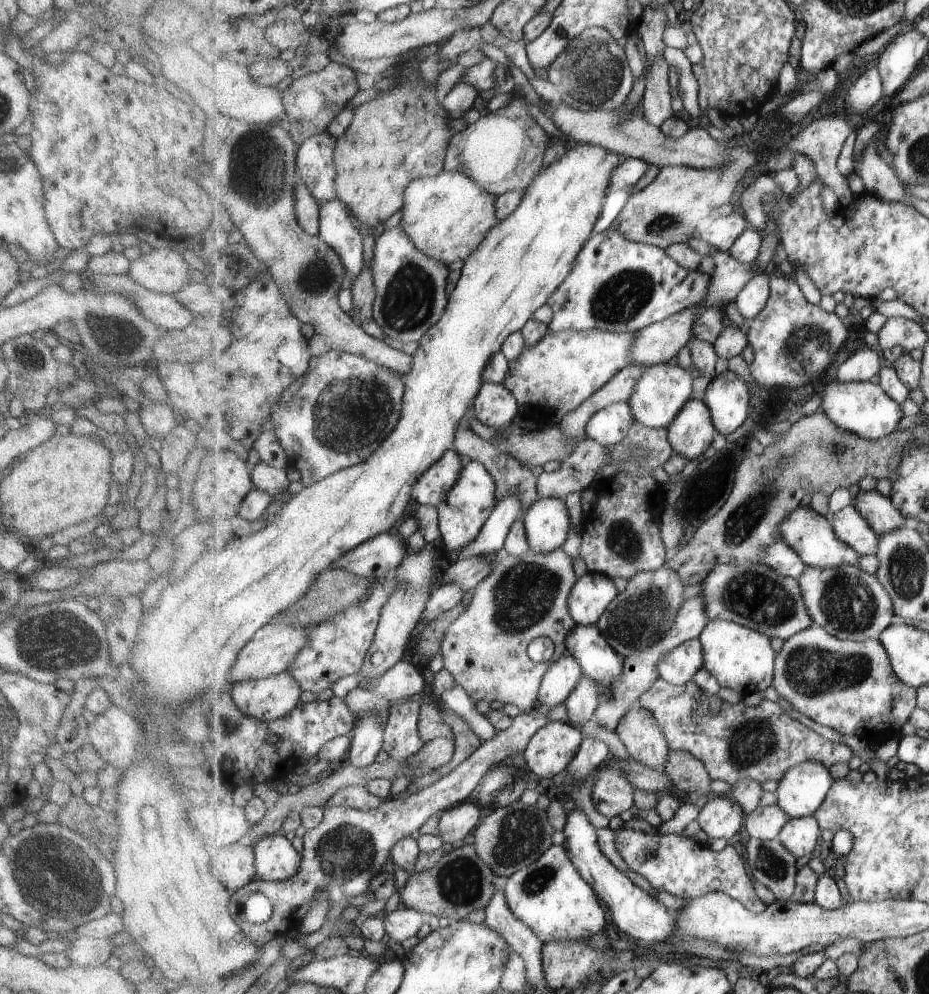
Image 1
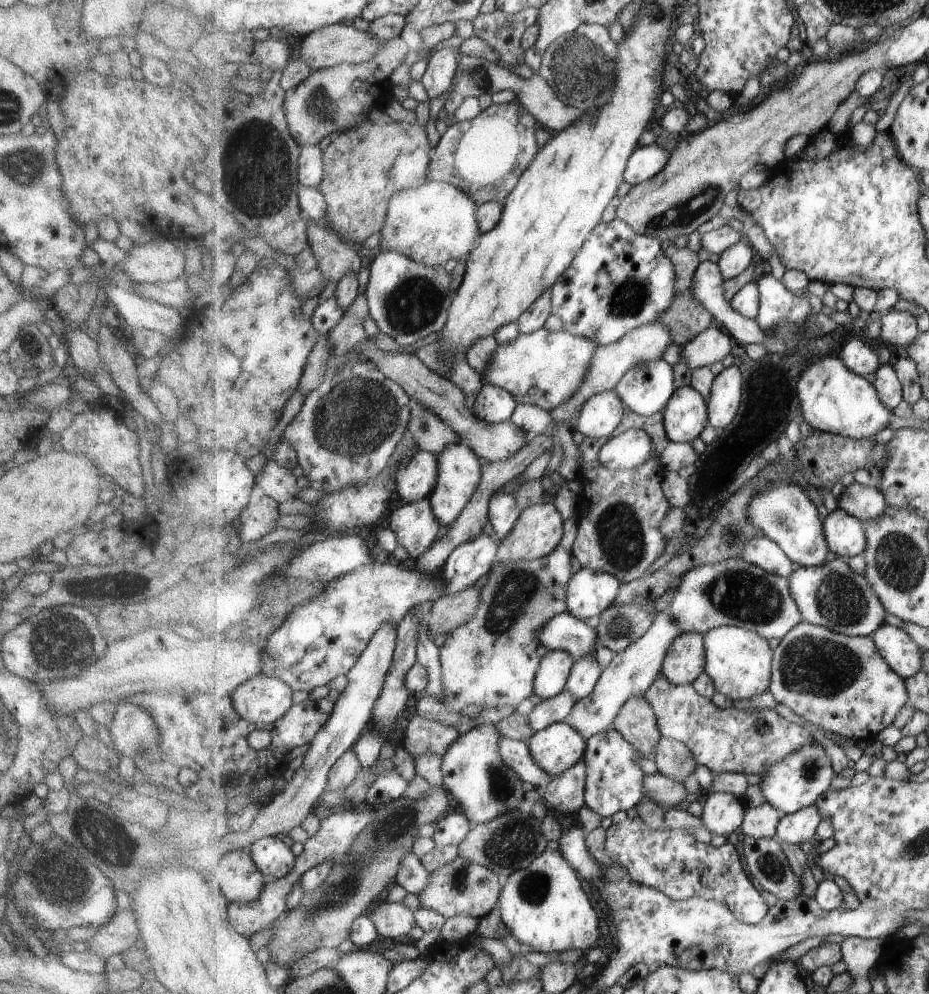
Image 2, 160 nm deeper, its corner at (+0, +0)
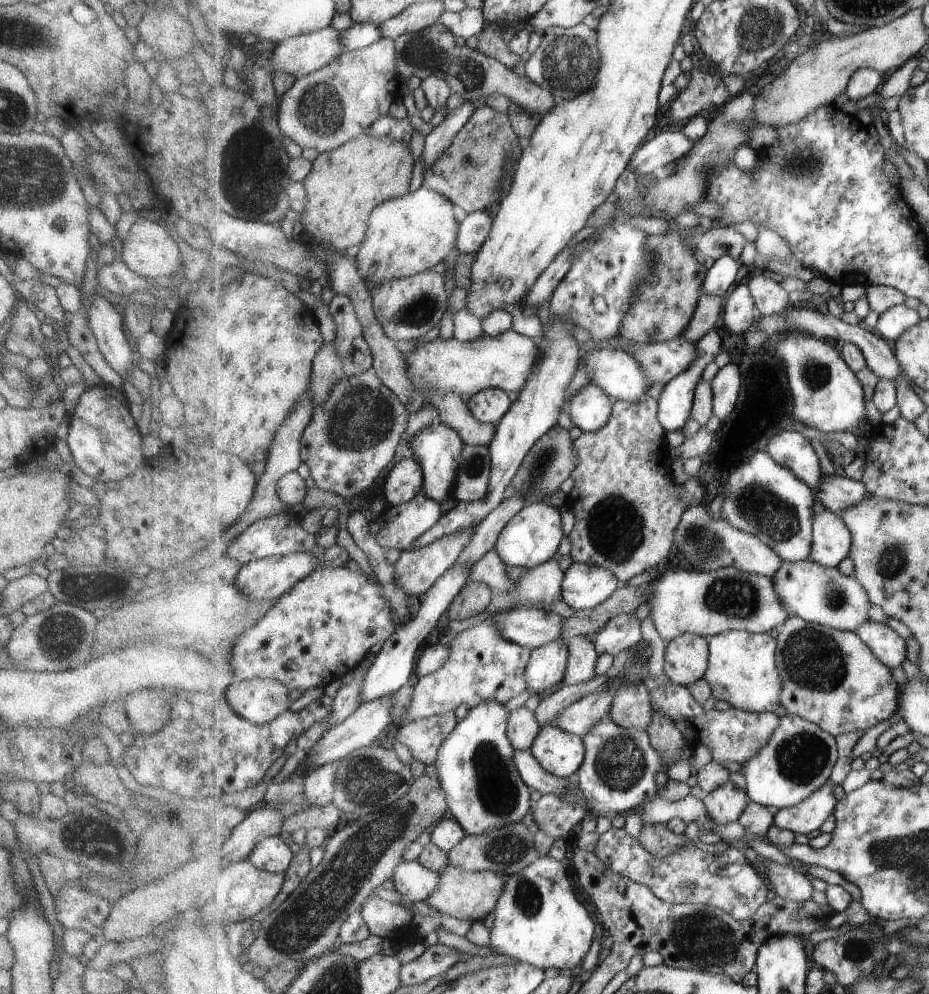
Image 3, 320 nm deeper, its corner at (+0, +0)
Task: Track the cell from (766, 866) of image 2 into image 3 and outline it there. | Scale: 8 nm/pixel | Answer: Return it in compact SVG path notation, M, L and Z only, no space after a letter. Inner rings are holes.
M764 858L765 874L769 874L769 882L773 882L773 890L777 897L796 902L805 902L813 898L813 882L807 871L800 866L782 865Z

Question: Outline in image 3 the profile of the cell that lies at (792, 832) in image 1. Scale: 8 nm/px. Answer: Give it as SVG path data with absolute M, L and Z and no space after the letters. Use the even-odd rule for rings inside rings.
M830 781L805 802L777 811L775 825L781 830L791 830L793 833L811 834L820 830L821 826L833 816L835 806L840 802L835 798L835 784Z

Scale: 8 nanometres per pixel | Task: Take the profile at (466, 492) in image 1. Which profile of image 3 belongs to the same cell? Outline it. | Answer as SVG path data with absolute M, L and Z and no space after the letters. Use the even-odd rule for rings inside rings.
M443 421L437 424L430 424L413 437L410 448L414 453L413 458L424 470L423 492L429 498L438 500L441 503L454 494L454 486L457 482L457 473L462 459L462 450L465 445L461 435L452 426Z

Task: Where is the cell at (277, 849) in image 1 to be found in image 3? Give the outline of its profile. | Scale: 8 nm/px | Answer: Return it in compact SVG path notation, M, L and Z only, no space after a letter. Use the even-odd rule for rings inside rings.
M275 835L263 840L247 859L258 869L272 874L286 874L292 866L293 850L285 842L285 836Z

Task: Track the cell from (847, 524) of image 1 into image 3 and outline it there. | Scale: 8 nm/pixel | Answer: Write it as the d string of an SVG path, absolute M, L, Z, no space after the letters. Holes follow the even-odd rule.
M828 509L816 514L813 535L813 552L809 556L812 562L837 567L849 558L853 548L853 532L842 515Z

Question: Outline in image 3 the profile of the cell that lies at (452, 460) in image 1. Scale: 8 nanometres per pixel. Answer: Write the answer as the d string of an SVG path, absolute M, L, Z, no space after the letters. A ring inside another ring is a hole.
M412 457L399 459L388 472L382 492L389 506L407 504L424 490L424 470Z

